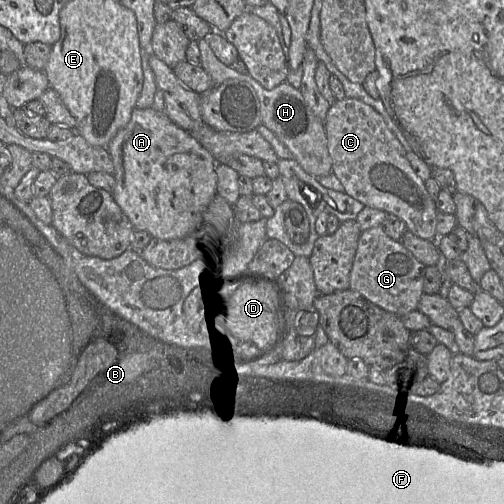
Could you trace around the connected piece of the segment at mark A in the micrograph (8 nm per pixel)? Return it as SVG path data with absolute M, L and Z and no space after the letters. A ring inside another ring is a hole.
M135 107L130 121L109 142L107 151L114 165L112 196L135 231L146 231L152 238L172 240L190 236L198 229L217 194L216 161L188 131L176 125L164 111Z

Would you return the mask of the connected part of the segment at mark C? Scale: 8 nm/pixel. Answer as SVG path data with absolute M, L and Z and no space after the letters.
M345 97L336 100L328 110L324 121L328 152L332 159L332 173L342 183L346 194L365 206L380 209L402 219L407 230L414 235L437 241L436 215L438 209L423 181L413 170L406 156L406 150L389 130L382 116L371 106L357 98Z

